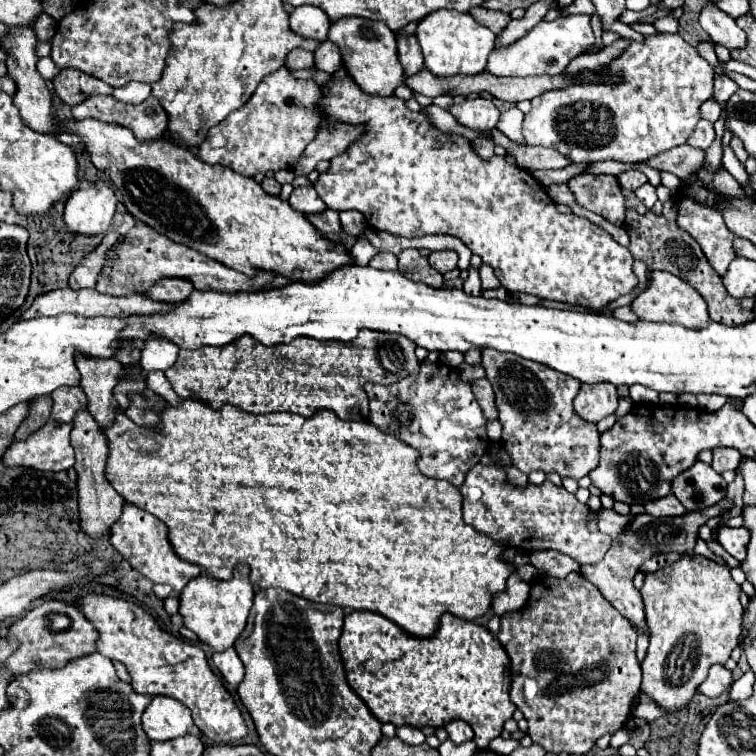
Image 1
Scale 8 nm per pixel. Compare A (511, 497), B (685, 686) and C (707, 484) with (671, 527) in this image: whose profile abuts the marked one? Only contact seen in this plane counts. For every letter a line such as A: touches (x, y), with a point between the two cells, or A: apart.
A: touches (599, 559)
B: touches (644, 612)
C: touches (707, 507)

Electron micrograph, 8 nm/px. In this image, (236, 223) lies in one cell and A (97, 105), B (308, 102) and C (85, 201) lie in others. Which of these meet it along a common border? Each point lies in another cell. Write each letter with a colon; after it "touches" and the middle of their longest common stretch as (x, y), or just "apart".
A: touches (120, 125)
B: touches (220, 165)
C: touches (113, 187)

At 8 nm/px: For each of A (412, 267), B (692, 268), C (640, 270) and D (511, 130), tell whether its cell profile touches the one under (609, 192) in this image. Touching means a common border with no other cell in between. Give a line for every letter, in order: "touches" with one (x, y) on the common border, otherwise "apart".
A: apart
B: touches (624, 218)
C: apart
D: apart

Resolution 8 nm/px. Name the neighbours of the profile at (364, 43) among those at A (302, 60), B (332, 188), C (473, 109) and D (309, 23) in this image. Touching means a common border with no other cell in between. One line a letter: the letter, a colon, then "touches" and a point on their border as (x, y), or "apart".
A: apart
B: touches (364, 91)
C: apart
D: touches (328, 30)

